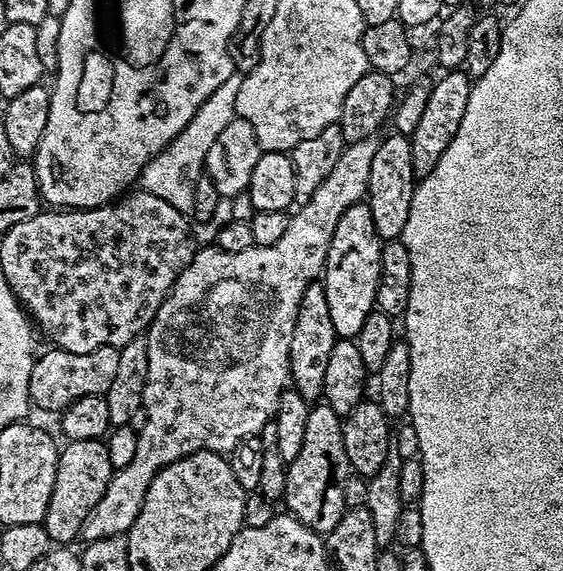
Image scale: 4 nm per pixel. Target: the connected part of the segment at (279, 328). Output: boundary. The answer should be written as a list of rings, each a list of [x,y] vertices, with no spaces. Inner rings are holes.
[[[368,136],[354,144],[346,144],[343,154],[339,154],[339,162],[335,162],[335,167],[331,169],[331,174],[327,174],[323,186],[311,194],[311,198],[306,204],[300,205],[290,215],[287,234],[275,242],[275,246],[270,248],[258,248],[256,246],[247,250],[239,250],[239,254],[231,254],[223,251],[222,248],[210,246],[210,248],[198,247],[194,251],[191,262],[186,268],[177,275],[177,281],[169,291],[169,297],[159,306],[155,318],[149,324],[144,333],[145,341],[145,385],[143,386],[142,405],[147,414],[147,422],[137,434],[139,450],[135,450],[135,458],[131,458],[131,466],[123,466],[116,469],[112,478],[107,482],[107,490],[103,490],[103,498],[99,498],[99,506],[91,510],[87,522],[83,522],[83,530],[80,539],[88,542],[99,538],[111,538],[112,536],[125,536],[130,526],[139,518],[139,510],[145,501],[145,491],[149,489],[149,484],[155,478],[159,470],[163,470],[167,464],[173,464],[176,460],[182,460],[185,456],[190,456],[196,452],[219,452],[228,454],[232,448],[239,446],[243,438],[260,436],[261,431],[272,421],[274,412],[277,411],[281,395],[287,390],[289,379],[289,351],[291,350],[291,330],[295,330],[295,314],[299,310],[299,302],[303,298],[303,290],[307,290],[309,284],[314,283],[325,271],[325,259],[327,250],[331,246],[331,234],[335,234],[335,226],[339,226],[339,218],[343,218],[347,206],[362,203],[366,199],[369,187],[367,178],[371,178],[371,162],[375,158],[375,150],[379,150],[381,140],[377,136]]]

